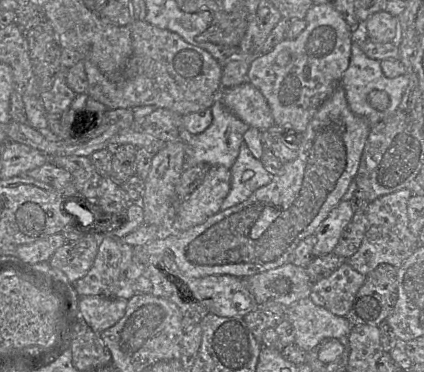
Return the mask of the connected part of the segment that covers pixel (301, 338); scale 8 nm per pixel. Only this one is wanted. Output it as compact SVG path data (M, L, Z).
M310 297L288 306L286 319L294 327L294 344L306 353L324 340L348 336L352 327L346 317L316 305Z

